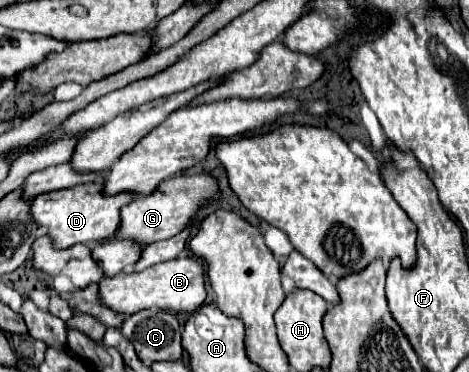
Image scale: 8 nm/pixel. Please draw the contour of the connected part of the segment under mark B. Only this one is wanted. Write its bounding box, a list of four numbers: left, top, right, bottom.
[99,257,205,315]

